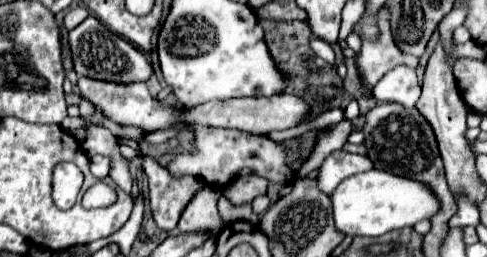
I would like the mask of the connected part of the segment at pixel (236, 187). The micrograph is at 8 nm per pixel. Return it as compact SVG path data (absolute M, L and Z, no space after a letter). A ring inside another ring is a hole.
M254 174L240 176L228 186L224 194L232 204L246 204L246 202L252 202L256 196L266 194L266 186L268 186L268 180L262 176L254 176Z

